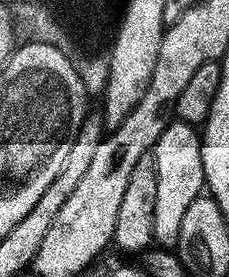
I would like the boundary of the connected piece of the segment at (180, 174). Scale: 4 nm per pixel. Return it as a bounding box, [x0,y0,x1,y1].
[151,121,206,249]

